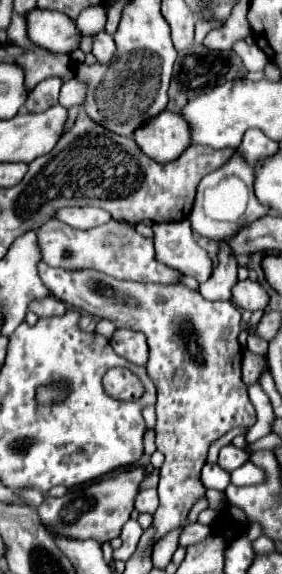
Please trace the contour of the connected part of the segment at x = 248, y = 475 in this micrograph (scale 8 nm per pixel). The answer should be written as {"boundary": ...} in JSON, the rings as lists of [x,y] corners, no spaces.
{"boundary":[[[248,462],[242,468],[236,468],[232,472],[234,486],[250,486],[250,484],[258,484],[262,480],[264,480],[264,472],[260,468],[256,468],[252,462]]]}

